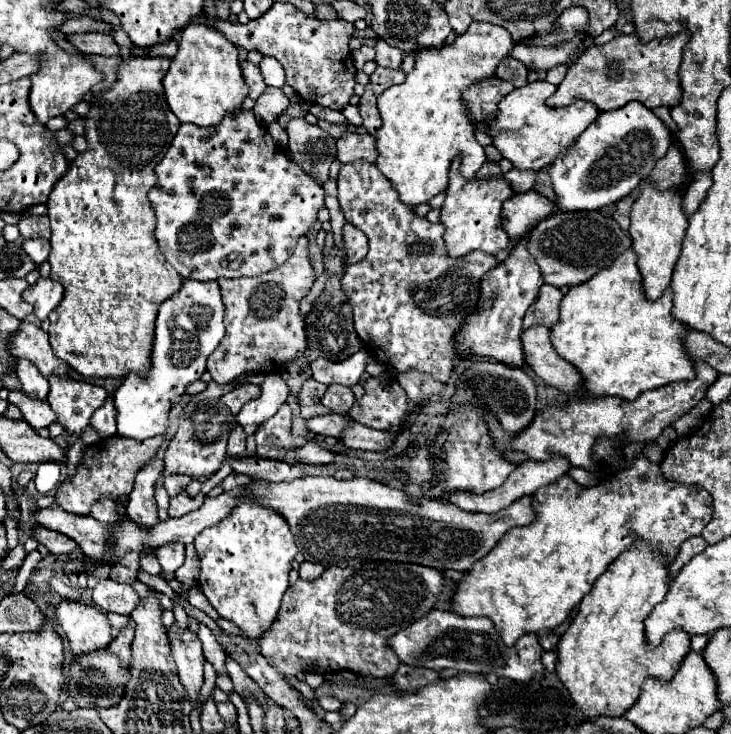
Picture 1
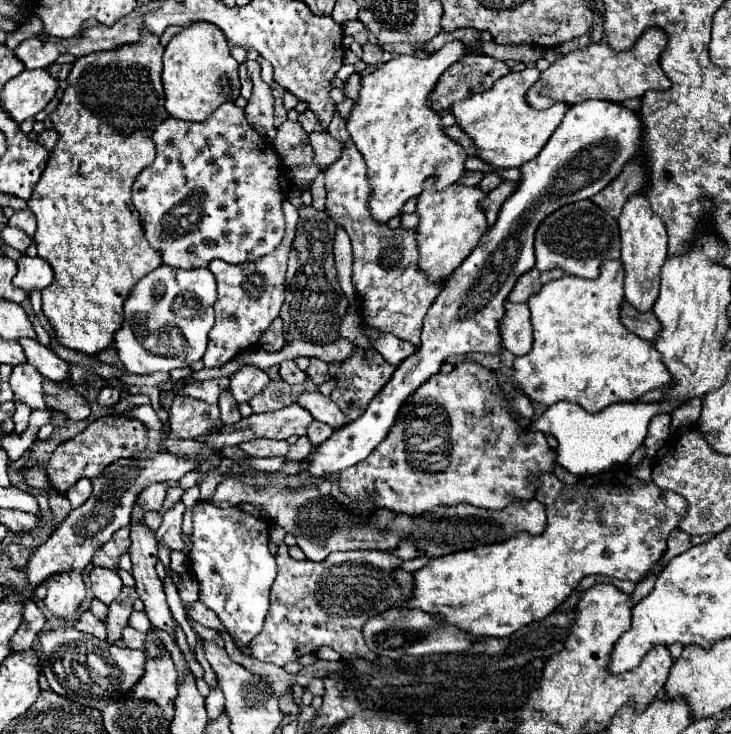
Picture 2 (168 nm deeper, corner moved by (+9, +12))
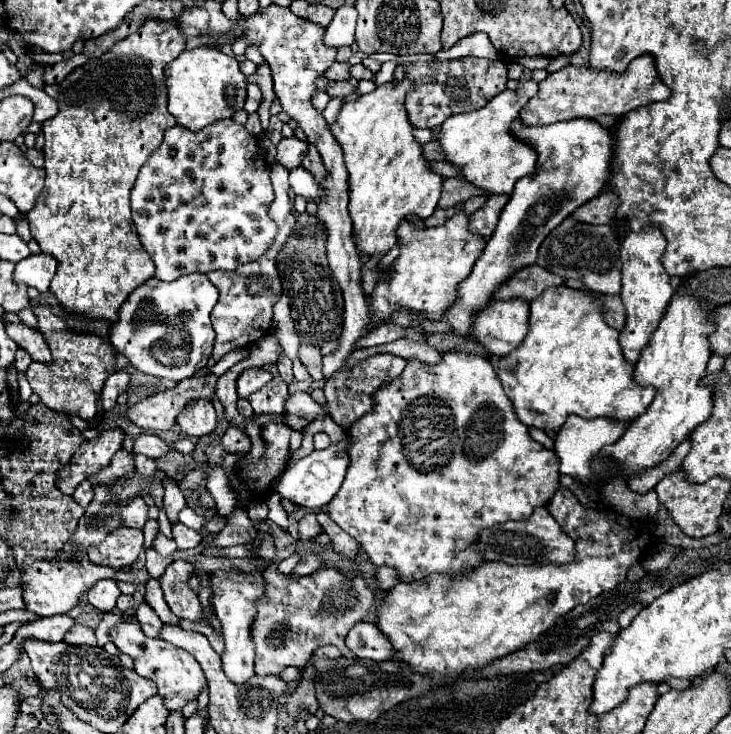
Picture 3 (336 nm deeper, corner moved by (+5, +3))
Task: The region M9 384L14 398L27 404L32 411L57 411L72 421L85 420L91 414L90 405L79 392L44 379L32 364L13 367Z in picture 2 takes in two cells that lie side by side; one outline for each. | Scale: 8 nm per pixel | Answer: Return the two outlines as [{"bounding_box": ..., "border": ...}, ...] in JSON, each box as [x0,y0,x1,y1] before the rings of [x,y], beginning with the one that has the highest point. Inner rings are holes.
[{"bounding_box":[10,364,49,410],"border":[[[22,364],[13,367],[10,375],[10,388],[14,398],[27,404],[30,410],[49,410],[48,394],[44,391],[45,379],[32,367],[32,364]]]},{"bounding_box":[44,379,91,420],"border":[[[45,379],[44,391],[48,394],[51,411],[63,413],[70,420],[85,420],[91,414],[90,405],[73,387]]]}]

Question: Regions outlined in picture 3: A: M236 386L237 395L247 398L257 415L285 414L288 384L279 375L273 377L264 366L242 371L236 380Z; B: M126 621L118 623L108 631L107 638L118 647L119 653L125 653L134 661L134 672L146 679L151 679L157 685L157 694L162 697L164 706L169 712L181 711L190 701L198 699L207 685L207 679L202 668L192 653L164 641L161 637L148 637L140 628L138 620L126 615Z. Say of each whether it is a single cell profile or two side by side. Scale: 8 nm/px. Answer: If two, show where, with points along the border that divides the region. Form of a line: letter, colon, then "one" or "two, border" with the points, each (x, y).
A: two, border (273, 378), (260, 387), (247, 398)
B: one

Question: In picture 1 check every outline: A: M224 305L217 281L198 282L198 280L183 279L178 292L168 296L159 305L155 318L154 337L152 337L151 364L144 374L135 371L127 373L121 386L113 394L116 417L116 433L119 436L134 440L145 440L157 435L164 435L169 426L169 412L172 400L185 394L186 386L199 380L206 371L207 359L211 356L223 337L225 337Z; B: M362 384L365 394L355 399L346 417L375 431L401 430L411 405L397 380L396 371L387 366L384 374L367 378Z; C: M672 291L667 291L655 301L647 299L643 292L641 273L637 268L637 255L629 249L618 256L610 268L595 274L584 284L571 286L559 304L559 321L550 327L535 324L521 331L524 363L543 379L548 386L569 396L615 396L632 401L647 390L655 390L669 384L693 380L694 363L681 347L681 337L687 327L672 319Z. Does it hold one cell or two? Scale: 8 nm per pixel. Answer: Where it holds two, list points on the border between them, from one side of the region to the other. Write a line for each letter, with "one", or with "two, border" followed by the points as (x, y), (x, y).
A: one
B: one
C: two, border (550, 327), (549, 338), (551, 347), (579, 374), (582, 393)

